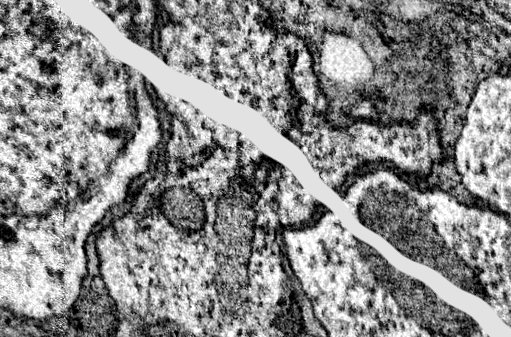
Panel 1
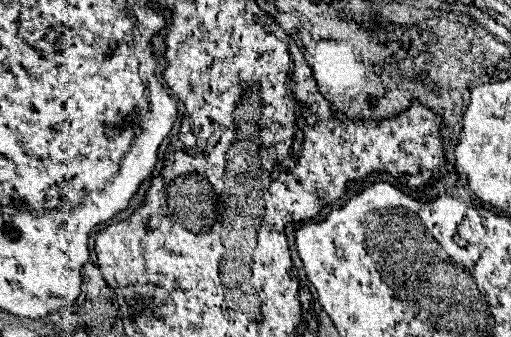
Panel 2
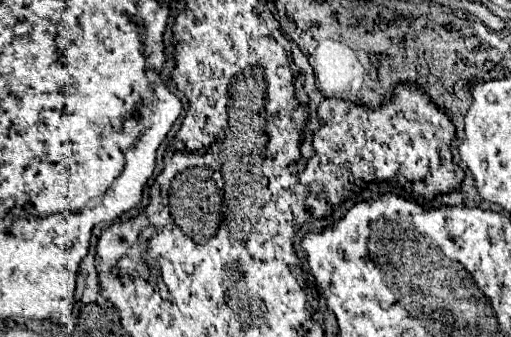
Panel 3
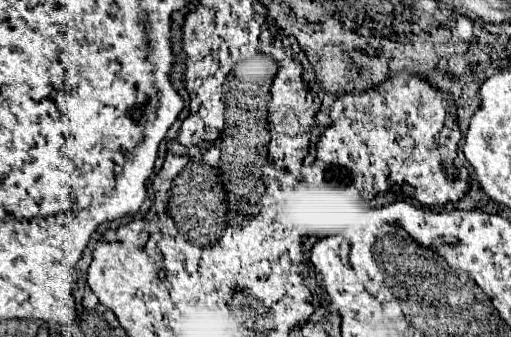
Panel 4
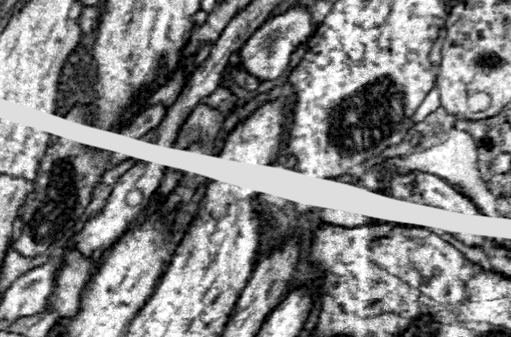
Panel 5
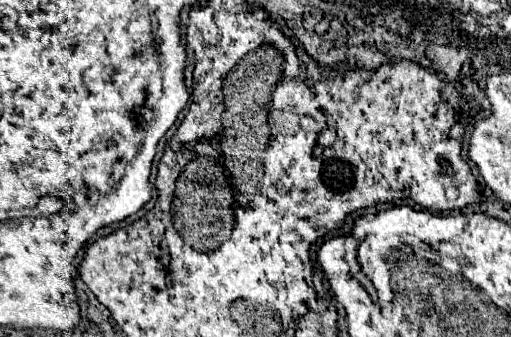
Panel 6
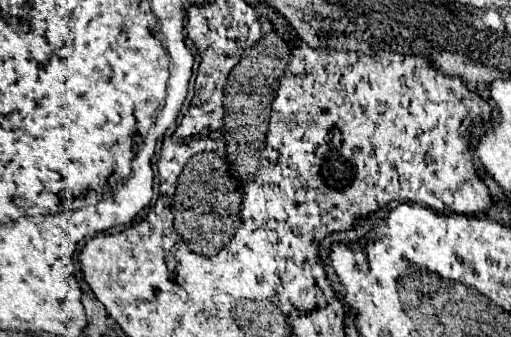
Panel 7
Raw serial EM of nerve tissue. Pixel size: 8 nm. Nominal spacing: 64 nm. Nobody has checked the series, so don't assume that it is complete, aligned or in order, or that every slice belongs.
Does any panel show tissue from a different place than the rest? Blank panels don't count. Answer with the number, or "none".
5

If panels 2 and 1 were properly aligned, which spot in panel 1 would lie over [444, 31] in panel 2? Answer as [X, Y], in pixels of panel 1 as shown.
[452, 20]

